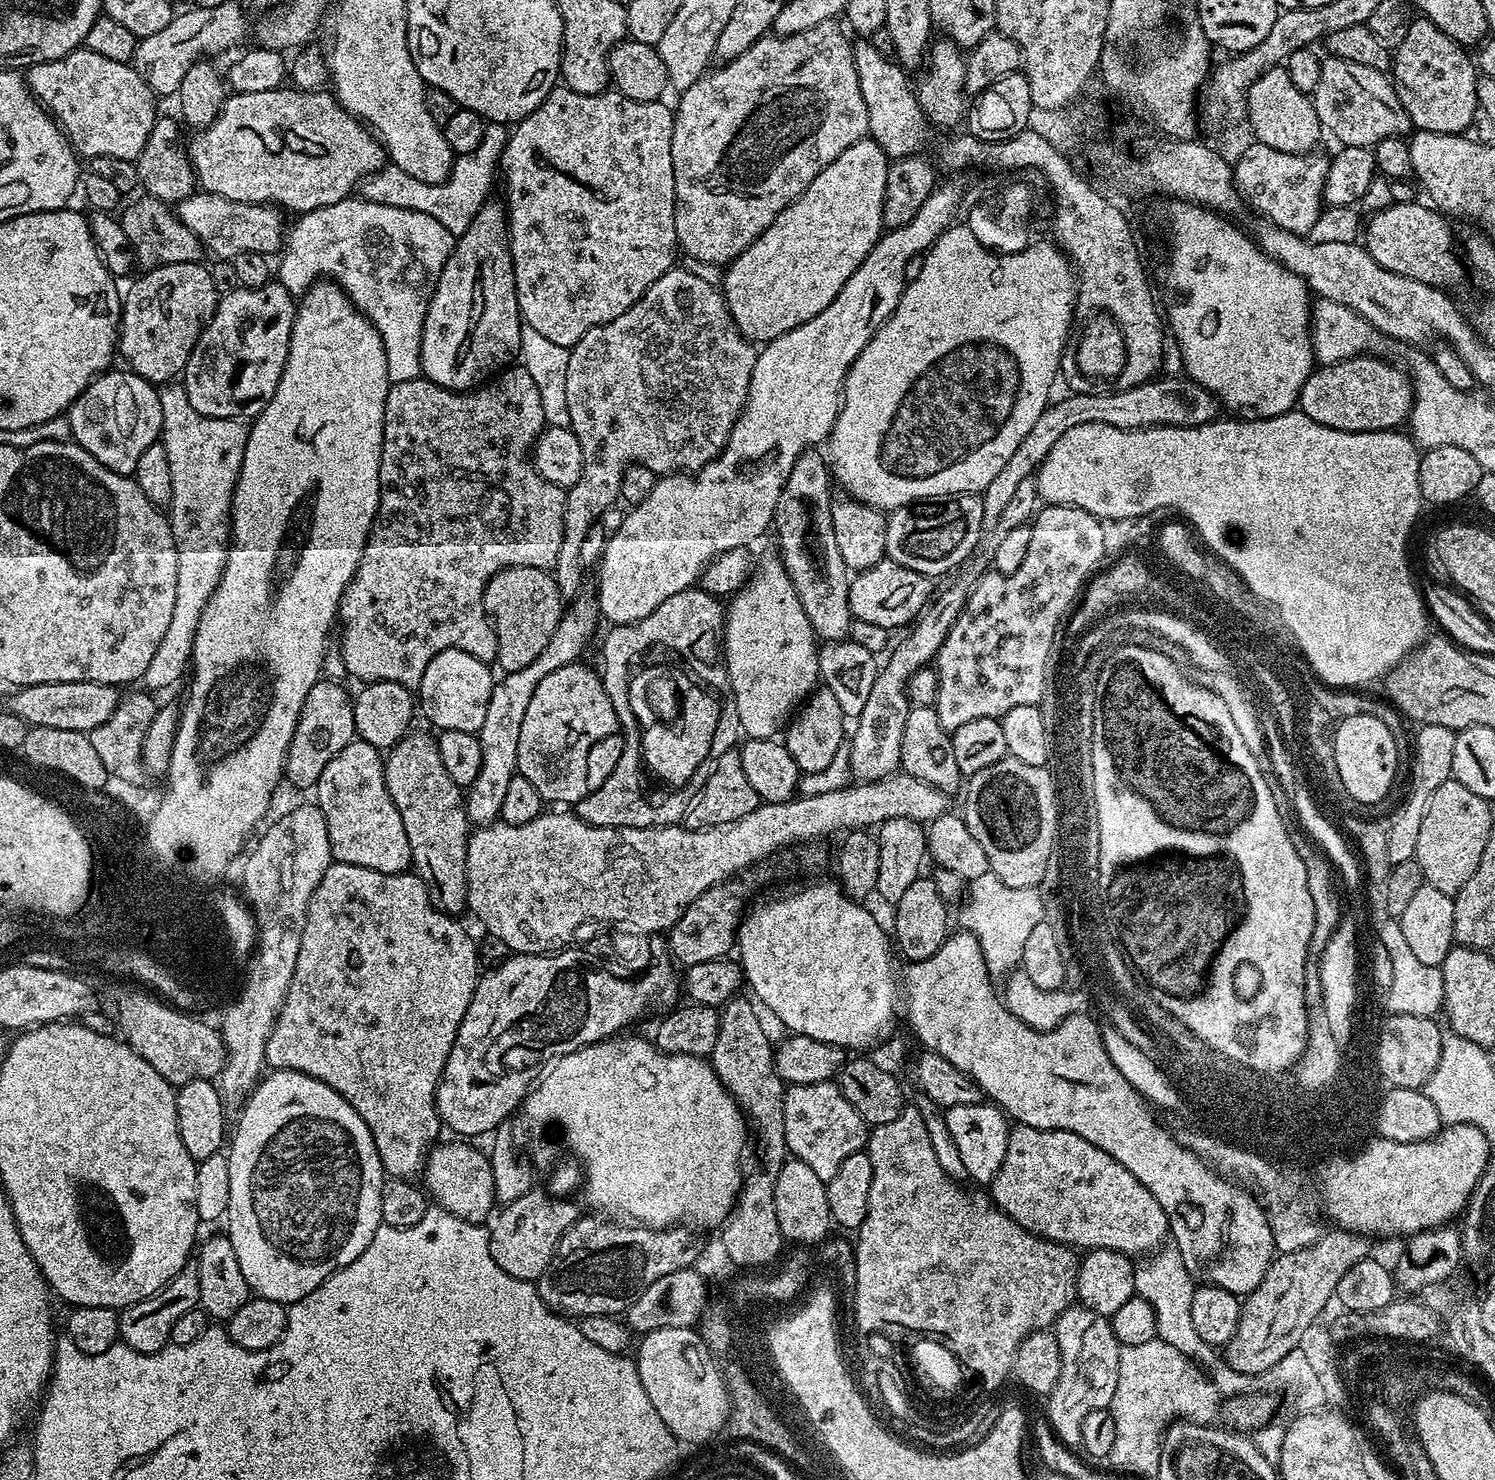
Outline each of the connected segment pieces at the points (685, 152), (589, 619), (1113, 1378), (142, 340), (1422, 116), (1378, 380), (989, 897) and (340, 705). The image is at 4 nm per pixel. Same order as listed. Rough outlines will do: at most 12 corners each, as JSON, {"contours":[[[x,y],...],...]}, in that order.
{"contours":[[[835,19],[674,104],[674,230],[727,265],[868,136]],[[577,596],[542,654],[493,683],[478,733],[468,819],[491,824],[517,775],[518,733],[538,682],[577,663],[602,624]],[[1070,1306],[1055,1322],[1062,1370],[1046,1415],[1062,1444],[1111,1405],[1121,1344],[1111,1319]],[[203,263],[149,268],[123,293],[118,352],[157,386],[216,313]],[[1427,18],[1390,76],[1413,129],[1469,131],[1478,69]],[[1374,355],[1317,367],[1299,411],[1347,432],[1412,415],[1412,377]],[[967,881],[959,927],[1007,977],[1044,920],[1036,888]],[[322,678],[306,694],[284,763],[311,789],[357,739],[353,697]]]}

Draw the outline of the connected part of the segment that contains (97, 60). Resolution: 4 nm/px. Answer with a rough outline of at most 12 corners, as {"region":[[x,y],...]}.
{"region":[[81,46],[27,69],[81,157],[139,158],[158,97]]}

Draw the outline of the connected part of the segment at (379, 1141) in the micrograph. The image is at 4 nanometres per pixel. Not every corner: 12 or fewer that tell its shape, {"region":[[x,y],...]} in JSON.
{"region":[[333,862],[269,1069],[342,1094],[385,1177],[441,1139],[482,975],[415,871]]}

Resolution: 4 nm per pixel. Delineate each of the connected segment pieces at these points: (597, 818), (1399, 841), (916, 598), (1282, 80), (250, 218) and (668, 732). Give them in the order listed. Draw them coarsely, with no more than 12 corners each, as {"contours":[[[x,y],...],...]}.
{"contours":[[[622,746],[574,815],[603,828],[679,825],[688,810],[640,789],[634,746]],[[1415,729],[1404,812],[1388,836],[1388,856],[1418,850],[1422,814],[1452,779],[1457,729]],[[890,559],[851,577],[850,610],[876,628],[911,625],[933,577]],[[1282,66],[1246,93],[1255,143],[1295,156],[1322,137],[1311,95]],[[198,190],[175,205],[213,257],[284,247],[285,213]],[[685,689],[676,724],[644,728],[641,757],[680,786],[710,756],[721,703]]]}

